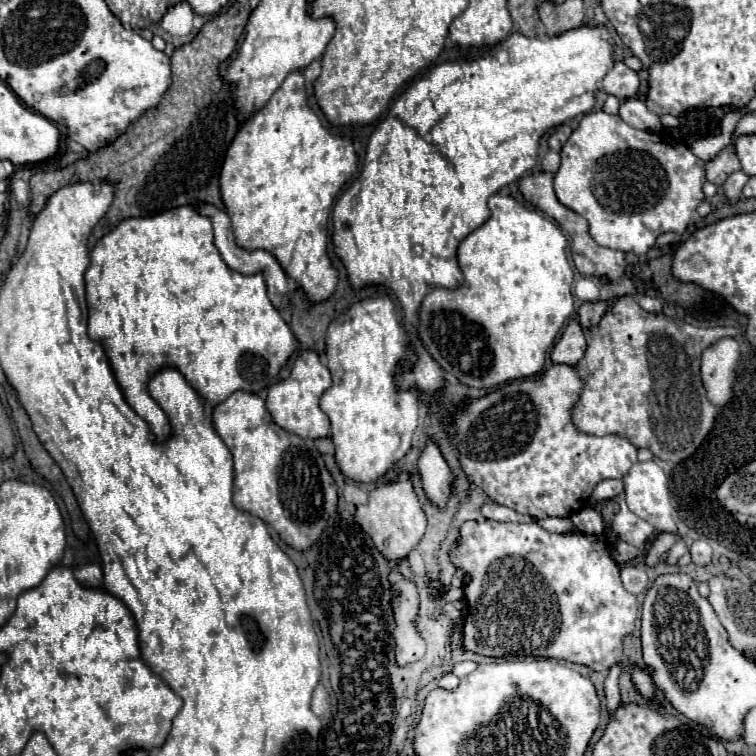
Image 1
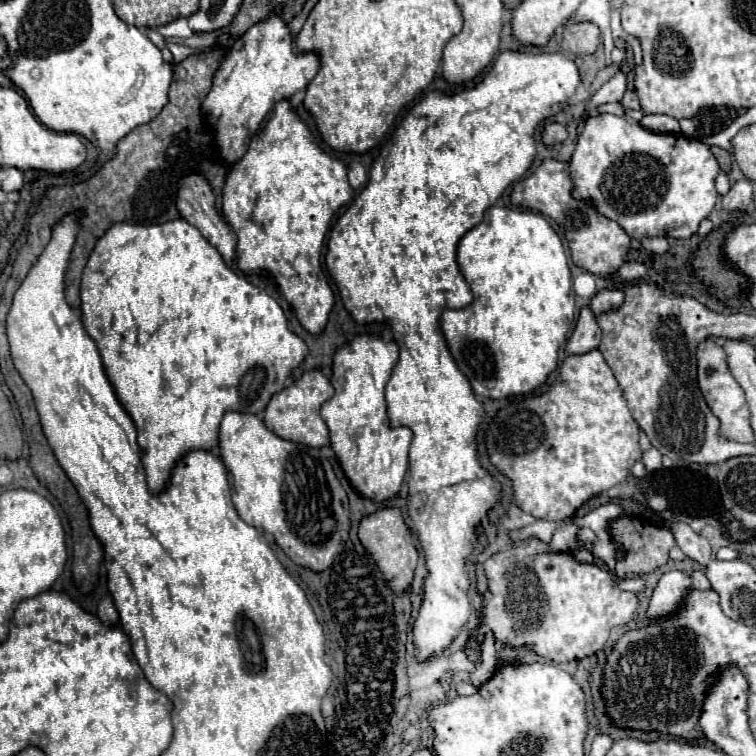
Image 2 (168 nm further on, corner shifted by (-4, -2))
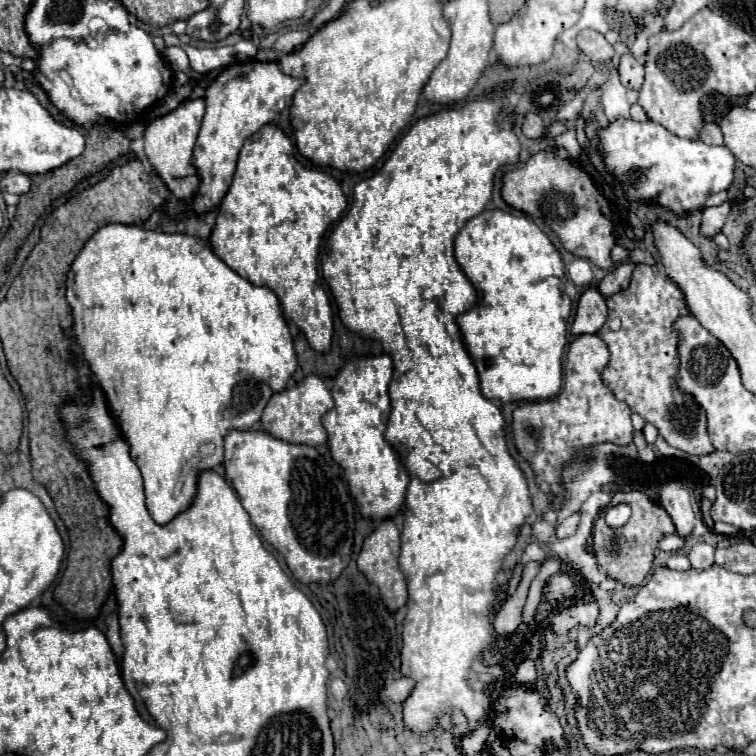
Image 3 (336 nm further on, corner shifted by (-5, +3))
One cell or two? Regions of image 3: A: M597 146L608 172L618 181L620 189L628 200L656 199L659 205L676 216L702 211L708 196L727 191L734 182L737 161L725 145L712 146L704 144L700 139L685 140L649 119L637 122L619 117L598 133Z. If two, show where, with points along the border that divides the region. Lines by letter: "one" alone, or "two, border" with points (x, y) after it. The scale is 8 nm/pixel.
A: one

